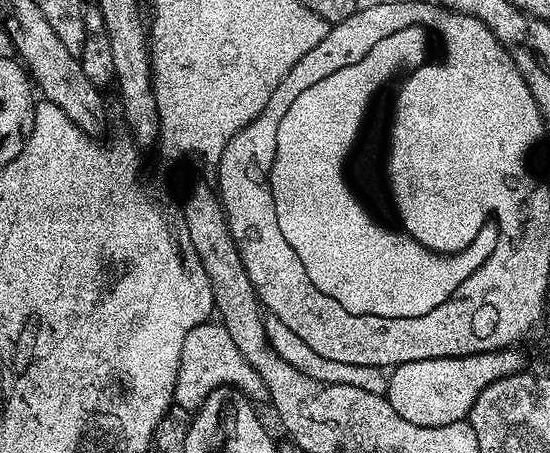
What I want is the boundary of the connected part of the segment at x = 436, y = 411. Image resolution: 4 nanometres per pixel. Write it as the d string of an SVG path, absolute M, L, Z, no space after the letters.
M519 349L476 351L462 359L409 361L390 372L385 398L397 413L401 413L401 417L405 417L405 421L413 421L413 425L453 425L453 421L464 421L470 416L473 401L477 401L493 381L518 375L523 370L523 355Z

